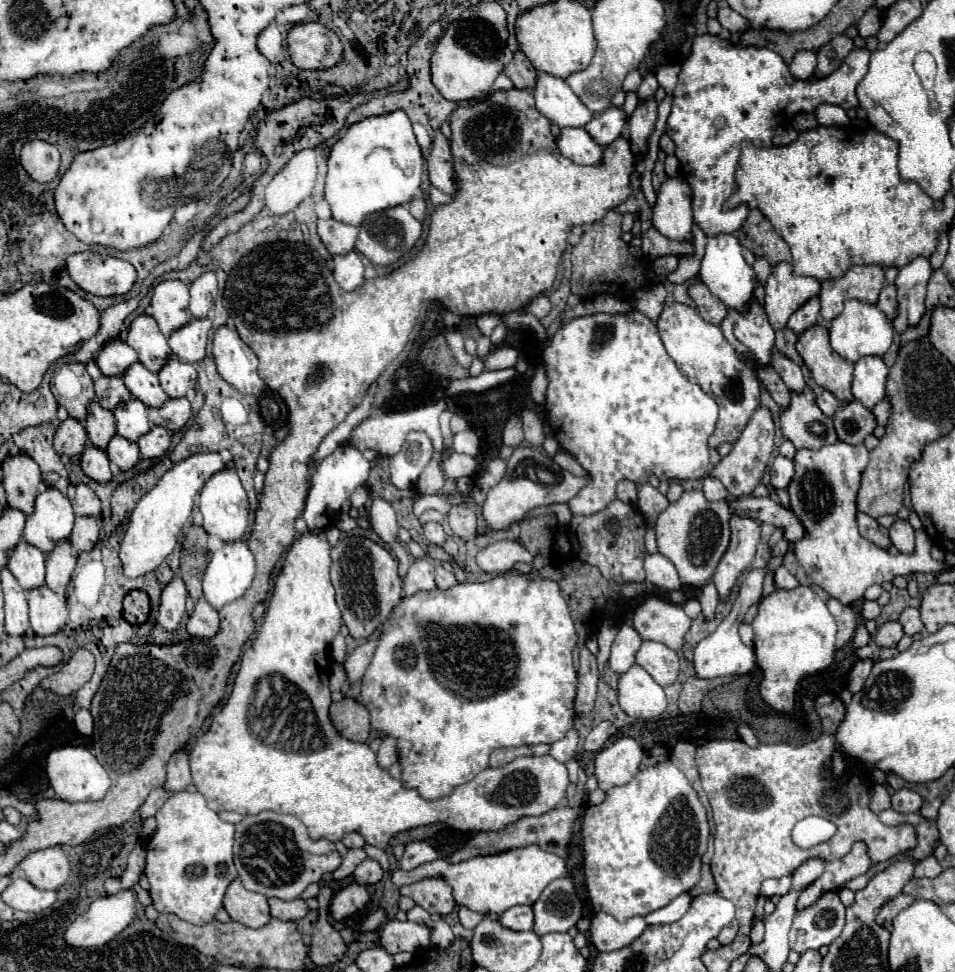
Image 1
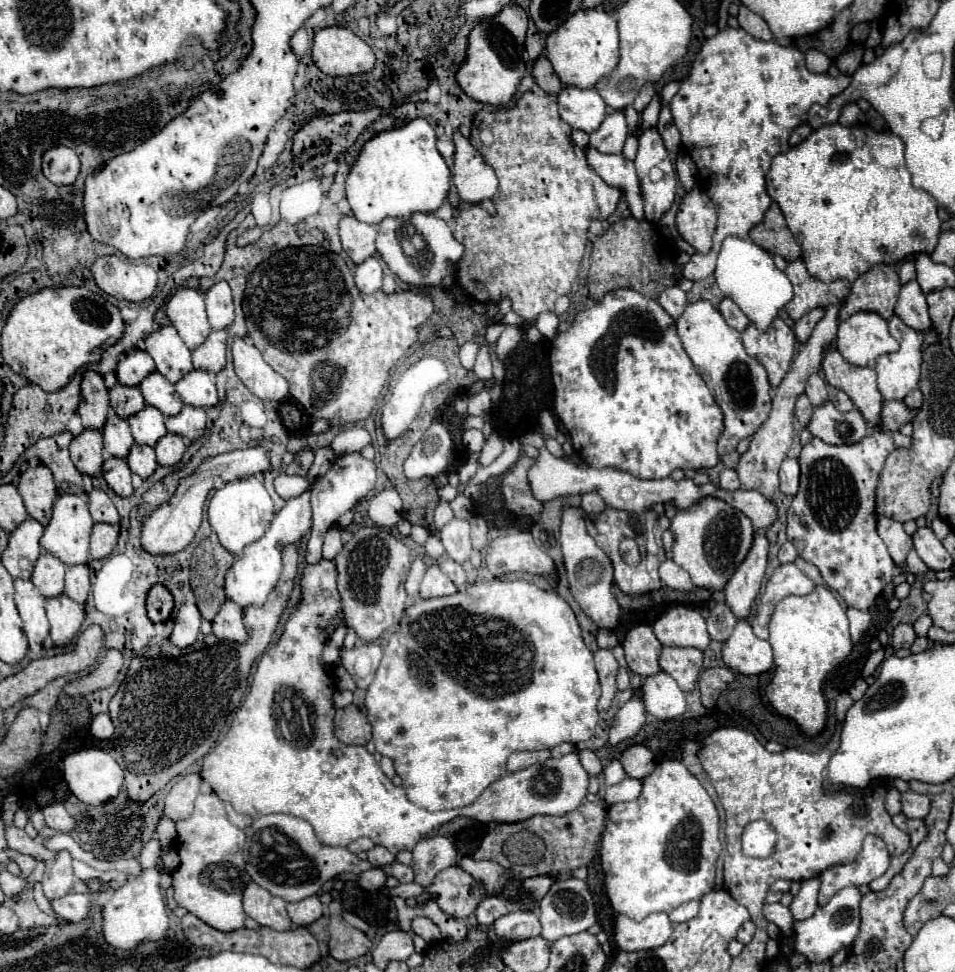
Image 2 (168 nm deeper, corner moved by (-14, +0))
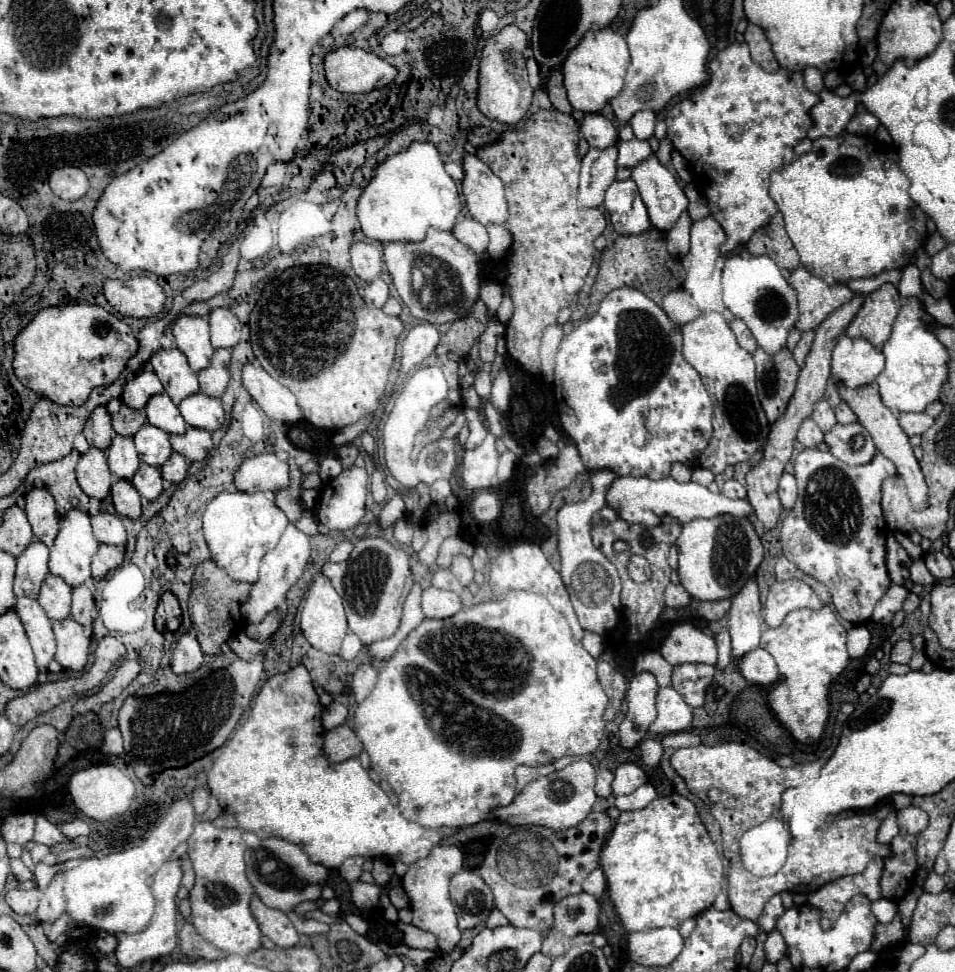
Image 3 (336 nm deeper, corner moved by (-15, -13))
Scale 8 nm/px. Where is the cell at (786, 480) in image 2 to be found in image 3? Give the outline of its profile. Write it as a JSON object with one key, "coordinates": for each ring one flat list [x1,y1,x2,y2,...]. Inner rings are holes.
{"coordinates":[[783,473,781,481,779,481,779,499,781,499,785,509,791,509,795,505,797,483,795,483,795,477,789,475,789,473]]}

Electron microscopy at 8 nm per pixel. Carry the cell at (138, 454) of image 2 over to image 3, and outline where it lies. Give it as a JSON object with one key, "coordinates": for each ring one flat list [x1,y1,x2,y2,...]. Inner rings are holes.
{"coordinates":[[145,463,139,467,139,471,131,479,131,483,139,491,139,495,149,499,149,501,155,501,163,493,161,471,157,467,151,467,151,465,145,465]]}

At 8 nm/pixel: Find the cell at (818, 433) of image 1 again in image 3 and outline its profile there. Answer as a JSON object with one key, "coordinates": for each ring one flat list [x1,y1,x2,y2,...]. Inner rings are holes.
{"coordinates":[[849,423,849,425,835,425,827,435,825,435,825,443,831,447,831,453,835,457,839,457,843,463,847,465,867,465,871,463,871,459,875,457,875,443,871,439,871,435,867,433,867,429,861,423]]}

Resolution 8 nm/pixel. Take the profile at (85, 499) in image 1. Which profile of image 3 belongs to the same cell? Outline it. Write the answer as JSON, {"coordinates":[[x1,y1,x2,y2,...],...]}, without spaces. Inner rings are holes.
{"coordinates":[[101,511,95,517,91,517,91,525,93,525,95,539,99,543,105,543,105,545,125,545,127,543,125,527,117,515]]}

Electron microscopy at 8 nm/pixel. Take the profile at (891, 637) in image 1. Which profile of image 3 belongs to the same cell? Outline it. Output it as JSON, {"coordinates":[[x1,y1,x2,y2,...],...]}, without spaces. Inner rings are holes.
{"coordinates":[[897,641,891,649,891,661,893,663,909,663,911,655,913,655,911,641]]}

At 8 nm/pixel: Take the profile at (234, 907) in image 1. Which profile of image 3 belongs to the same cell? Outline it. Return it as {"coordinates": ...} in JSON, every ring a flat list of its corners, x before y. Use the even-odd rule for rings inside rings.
{"coordinates":[[257,895,251,899,251,911,263,931,265,937,269,937,277,947,293,947,299,941,299,933,295,931,289,917,279,911,267,907]]}

